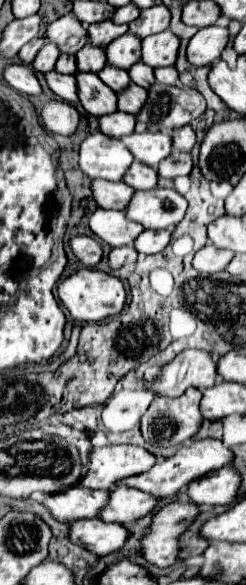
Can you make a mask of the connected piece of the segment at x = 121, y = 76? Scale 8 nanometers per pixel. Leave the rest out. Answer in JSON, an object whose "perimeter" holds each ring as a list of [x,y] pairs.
{"perimeter":[[[106,65],[106,67],[98,73],[98,77],[100,77],[112,91],[116,91],[116,93],[120,93],[122,89],[126,89],[126,87],[130,85],[130,75],[128,75],[128,71],[116,69],[116,67],[110,67],[110,65]]]}

